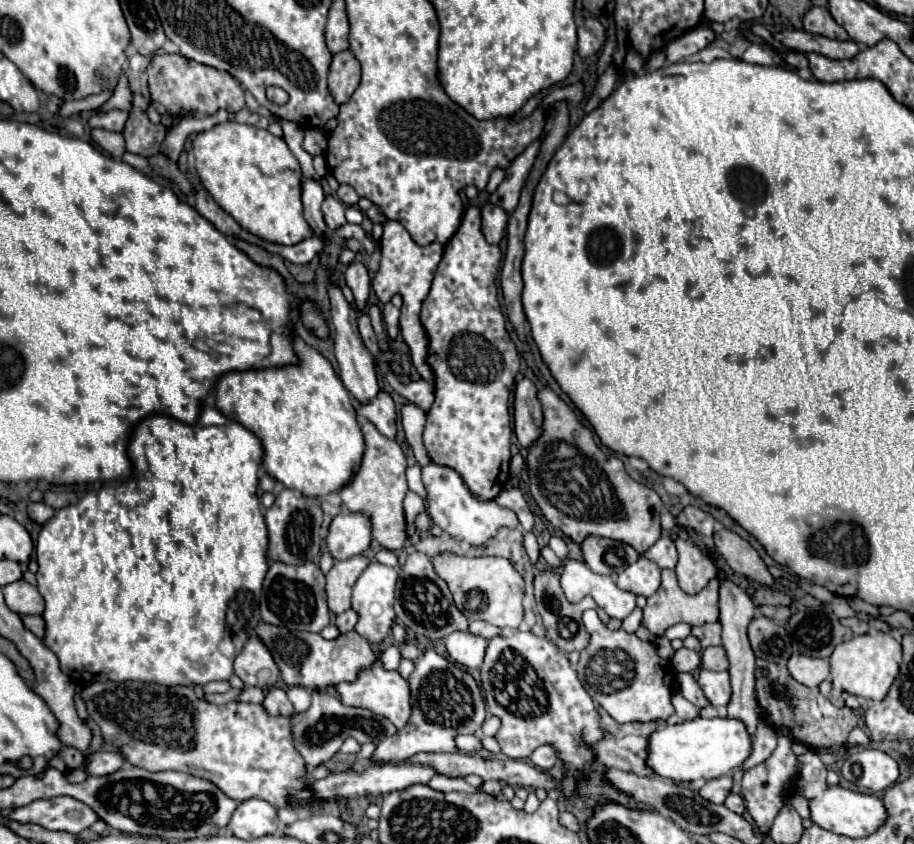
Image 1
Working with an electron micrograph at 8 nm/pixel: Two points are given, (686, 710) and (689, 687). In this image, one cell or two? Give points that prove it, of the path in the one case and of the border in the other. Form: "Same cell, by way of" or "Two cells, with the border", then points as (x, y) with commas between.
Two cells, with the border (677, 691), (682, 693), (686, 700), (689, 700), (701, 709)

